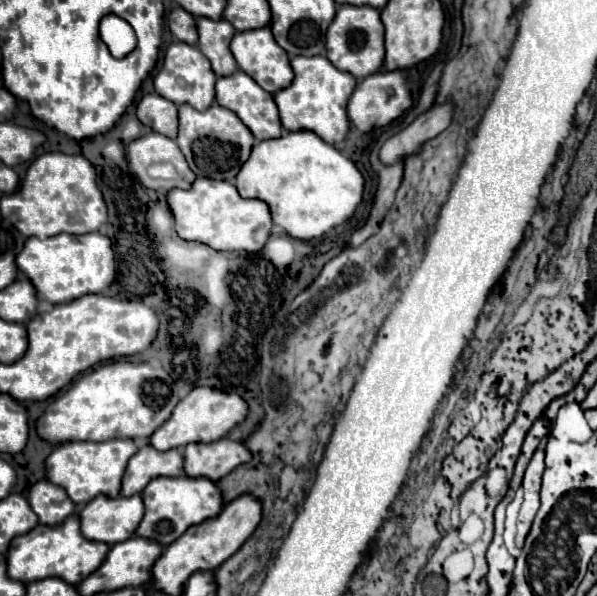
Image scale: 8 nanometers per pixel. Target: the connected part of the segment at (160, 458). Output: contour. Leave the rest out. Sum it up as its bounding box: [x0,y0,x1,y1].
[122,446,182,496]

